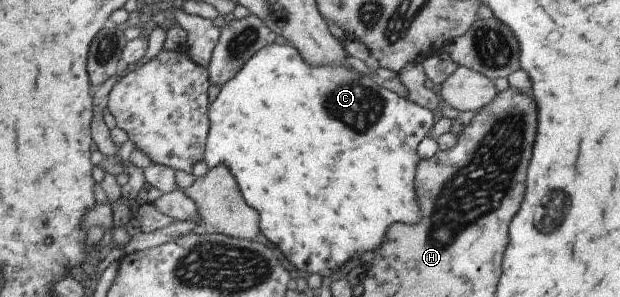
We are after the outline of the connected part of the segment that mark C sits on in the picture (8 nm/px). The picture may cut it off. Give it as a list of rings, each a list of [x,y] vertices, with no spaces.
[[[290,42],[285,45],[275,44],[264,48],[258,56],[254,56],[236,78],[232,78],[226,86],[223,86],[221,93],[212,103],[210,115],[211,135],[205,158],[209,168],[226,164],[232,170],[241,184],[246,202],[260,212],[263,234],[281,250],[298,271],[309,274],[319,273],[326,278],[339,271],[356,256],[362,255],[362,260],[365,262],[372,252],[382,248],[394,224],[401,222],[401,224],[416,226],[424,220],[424,208],[416,186],[419,164],[422,160],[422,156],[418,157],[418,148],[436,126],[436,116],[432,110],[424,108],[422,104],[409,100],[408,96],[387,89],[380,78],[366,76],[353,67],[312,66],[308,64],[296,45]]]

